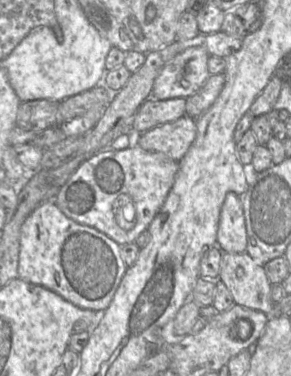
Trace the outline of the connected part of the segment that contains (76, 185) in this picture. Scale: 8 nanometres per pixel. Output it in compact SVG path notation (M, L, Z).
M140 146L122 150L107 148L83 162L53 201L77 223L96 228L119 245L129 244L148 229L165 202L178 170L177 161Z

